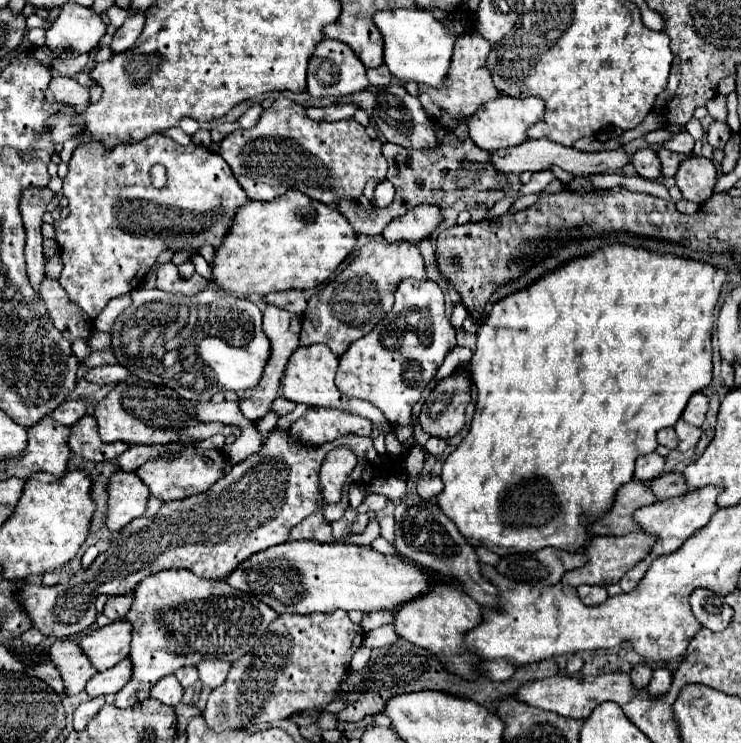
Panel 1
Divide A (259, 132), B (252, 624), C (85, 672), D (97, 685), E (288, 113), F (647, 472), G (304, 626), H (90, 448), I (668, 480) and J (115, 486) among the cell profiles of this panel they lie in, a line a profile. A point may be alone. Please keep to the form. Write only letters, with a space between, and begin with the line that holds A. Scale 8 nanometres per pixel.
A E
B
C
D
F
G
H
I
J

